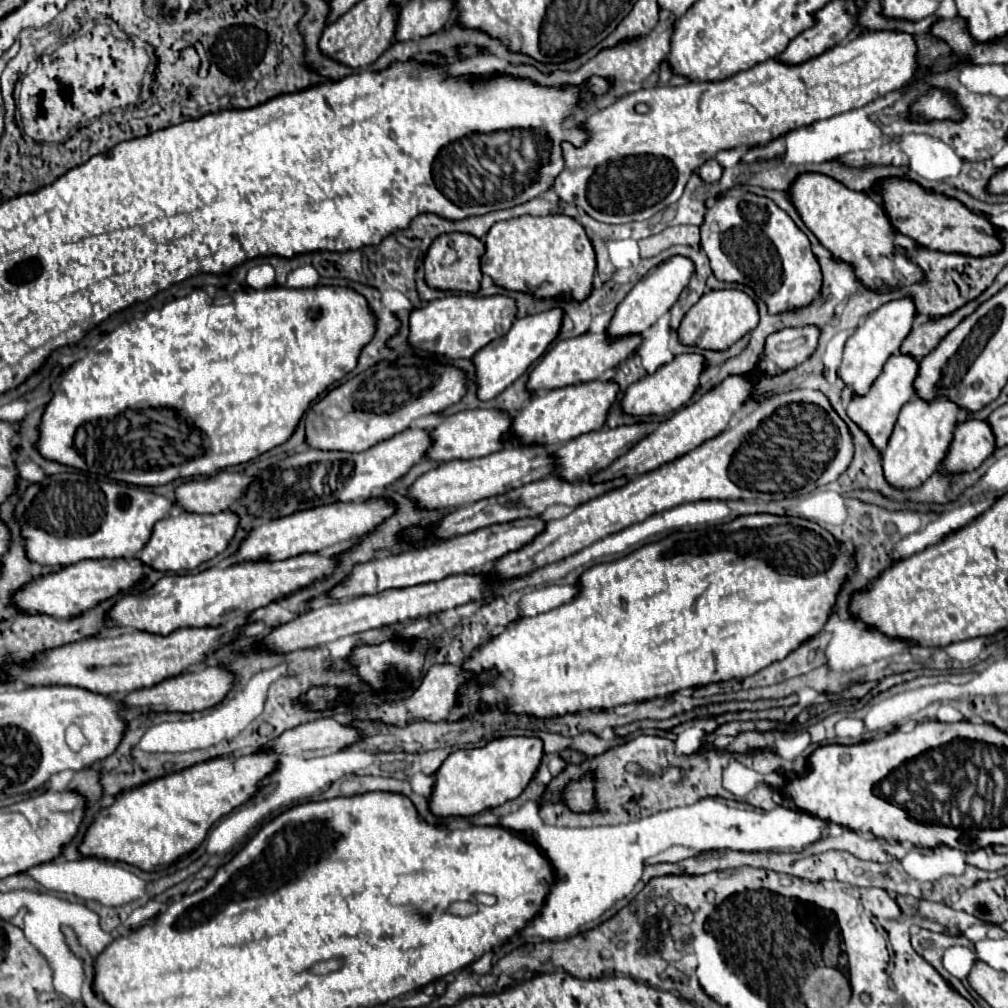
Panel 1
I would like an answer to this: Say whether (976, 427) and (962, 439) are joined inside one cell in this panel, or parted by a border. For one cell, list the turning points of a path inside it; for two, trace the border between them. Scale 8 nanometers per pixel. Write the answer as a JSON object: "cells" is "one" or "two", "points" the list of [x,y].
{"cells":"one","points":[[960,436]]}

